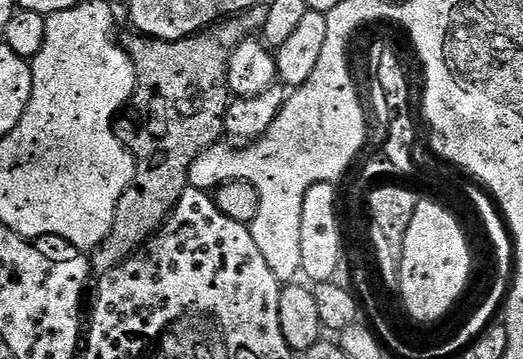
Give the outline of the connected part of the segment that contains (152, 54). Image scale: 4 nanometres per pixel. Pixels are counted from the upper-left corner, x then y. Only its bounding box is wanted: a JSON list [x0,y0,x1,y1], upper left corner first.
[91,18,258,274]

